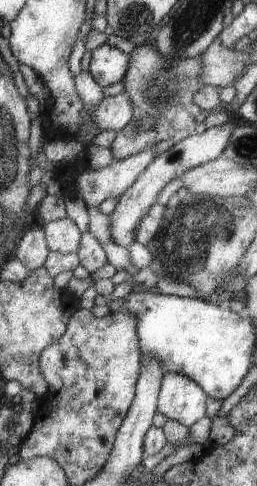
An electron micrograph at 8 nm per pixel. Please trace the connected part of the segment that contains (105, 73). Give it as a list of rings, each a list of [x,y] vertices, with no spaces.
[[[106,43],[92,51],[89,73],[102,87],[122,81],[127,74],[131,56]]]

